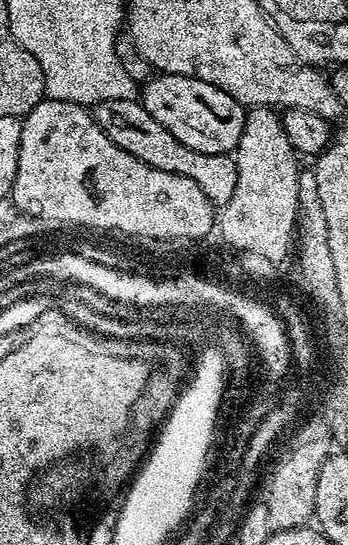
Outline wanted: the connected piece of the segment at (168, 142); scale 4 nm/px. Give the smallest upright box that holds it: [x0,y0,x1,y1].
[92,99,237,207]

